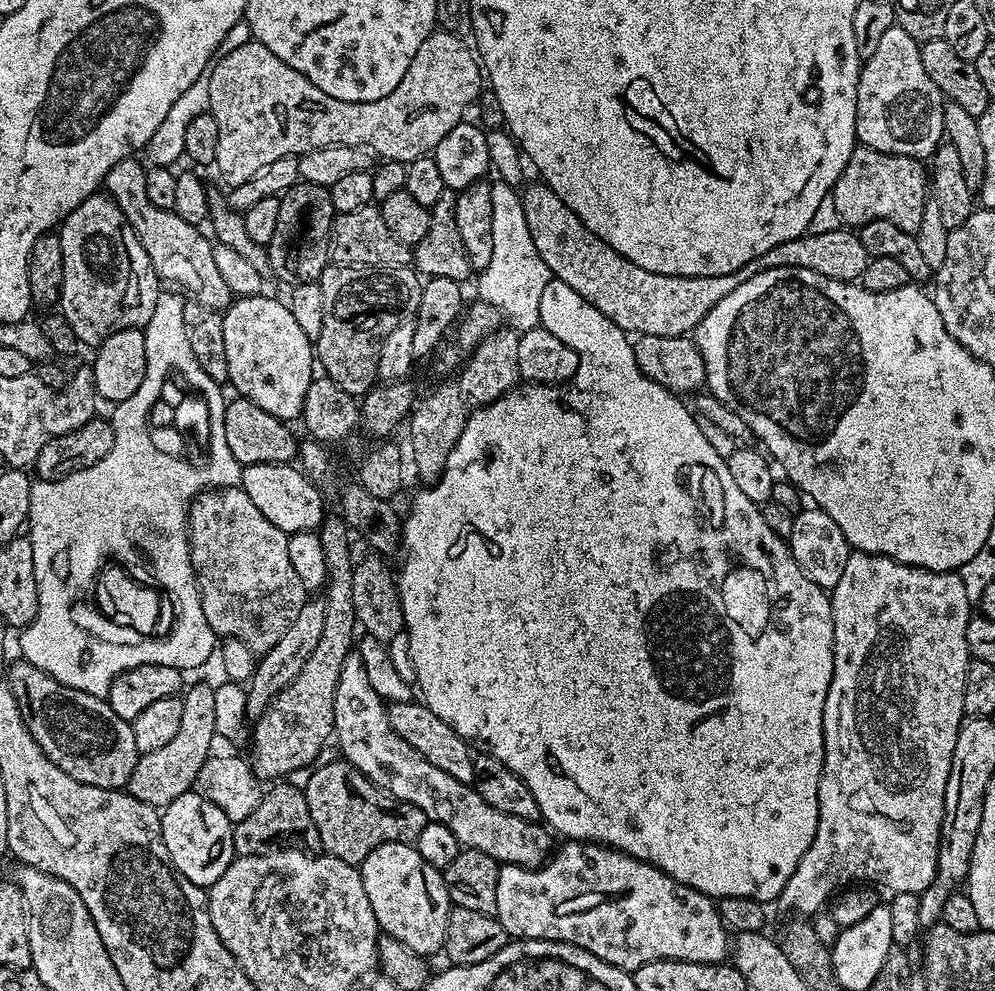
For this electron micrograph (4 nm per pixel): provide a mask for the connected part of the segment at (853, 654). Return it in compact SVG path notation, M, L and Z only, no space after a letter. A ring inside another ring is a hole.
M853 551L846 562L846 570L842 570L842 578L838 578L838 586L834 586L830 590L830 599L832 602L832 621L834 622L834 674L830 682L830 690L826 694L826 706L822 709L822 720L826 727L822 732L824 773L820 775L820 817L818 818L818 830L814 834L814 842L810 842L810 846L806 850L806 854L802 854L802 858L798 862L794 874L790 874L786 886L774 901L775 907L780 907L782 911L796 912L792 914L799 914L804 918L811 918L817 915L817 913L823 909L820 907L827 902L828 895L830 895L830 900L833 893L843 889L845 886L851 885L853 882L871 882L881 889L883 889L882 887L889 888L889 893L892 894L898 892L915 892L917 894L922 894L925 889L932 885L936 877L936 863L938 862L938 854L940 853L940 827L942 826L944 809L946 807L946 801L948 800L948 779L950 778L950 770L952 769L952 755L954 754L954 746L958 742L960 726L966 719L964 695L966 694L966 670L968 669L968 661L970 659L966 634L968 621L974 616L974 604L968 600L966 587L963 586L962 578L956 572L931 572L925 568L915 568L913 564L903 564L897 560L892 560L889 556L875 556L869 552Z

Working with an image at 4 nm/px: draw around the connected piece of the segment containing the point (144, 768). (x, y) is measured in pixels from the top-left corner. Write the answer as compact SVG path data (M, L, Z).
M196 684L188 690L182 696L182 726L178 726L178 734L174 734L174 738L170 738L170 742L159 750L143 753L126 785L127 792L138 798L138 802L146 802L158 810L174 802L174 798L182 798L182 794L193 791L198 770L202 770L214 752L212 740L217 739L214 724L215 687L212 684Z

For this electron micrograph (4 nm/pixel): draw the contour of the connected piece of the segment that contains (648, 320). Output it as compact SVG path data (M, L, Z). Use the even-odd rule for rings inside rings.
M543 182L535 183L528 189L523 189L520 201L526 226L530 230L530 238L534 238L534 246L538 254L542 254L542 262L546 262L555 279L566 282L570 290L578 290L578 294L582 294L586 302L602 310L606 318L613 320L619 328L629 334L687 336L697 328L709 310L722 298L726 298L726 294L742 286L742 282L746 282L755 272L767 268L794 266L814 270L814 274L826 274L826 278L856 282L859 281L862 270L866 270L870 259L859 235L841 226L832 232L805 234L790 242L782 242L752 263L737 268L734 274L654 274L622 258L622 254L618 254L609 244L602 242L602 238L595 236L581 222L578 214L574 214L574 210L570 210L570 206L566 206L566 202L562 202L558 194L554 194L552 188Z

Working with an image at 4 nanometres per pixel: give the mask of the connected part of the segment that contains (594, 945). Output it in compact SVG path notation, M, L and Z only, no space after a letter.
M564 842L543 868L503 865L498 874L498 906L494 915L509 937L571 944L573 949L594 954L605 965L621 970L635 970L655 960L718 964L730 952L729 929L709 897L680 884L652 864L591 842Z

